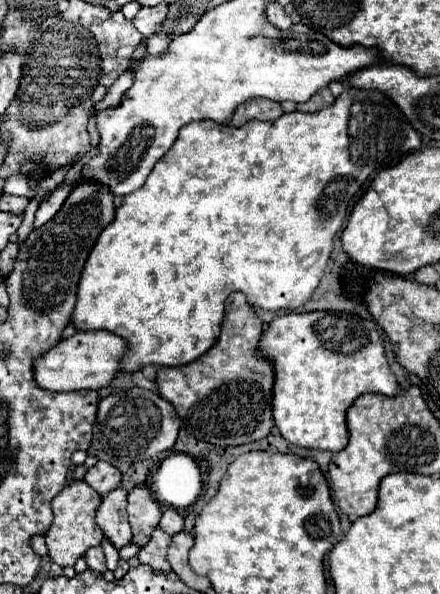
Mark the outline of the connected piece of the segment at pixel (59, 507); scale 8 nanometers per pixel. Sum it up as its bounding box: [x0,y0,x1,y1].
[45,480,103,566]

